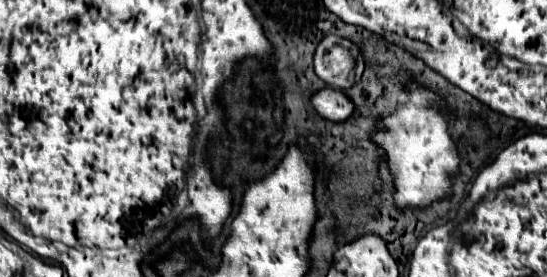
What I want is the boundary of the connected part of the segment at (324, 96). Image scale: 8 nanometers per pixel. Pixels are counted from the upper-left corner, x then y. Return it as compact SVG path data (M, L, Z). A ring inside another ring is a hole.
M321 88L311 96L311 106L315 108L315 112L325 118L325 120L333 120L333 122L341 122L345 118L351 116L353 112L353 102L339 90L335 88Z

